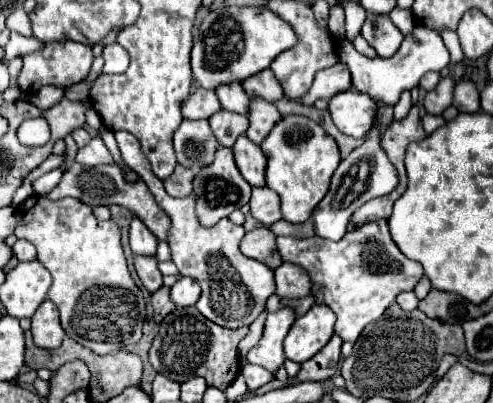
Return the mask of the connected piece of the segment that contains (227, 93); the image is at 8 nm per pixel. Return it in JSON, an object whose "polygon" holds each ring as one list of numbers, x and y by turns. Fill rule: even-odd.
{"polygon":[[223,84,221,88,215,90,215,94,217,94,223,110,247,114,247,110,249,110,249,96,245,94,241,84]]}

